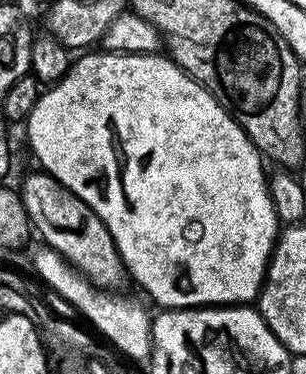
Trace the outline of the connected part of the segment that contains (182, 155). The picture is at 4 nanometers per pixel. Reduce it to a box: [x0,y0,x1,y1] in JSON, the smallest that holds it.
[26,51,282,309]

